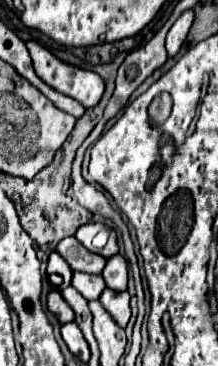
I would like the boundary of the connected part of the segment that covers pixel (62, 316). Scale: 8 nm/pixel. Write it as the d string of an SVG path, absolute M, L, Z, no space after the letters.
M50 290L46 302L48 302L48 304L46 304L48 310L50 310L62 324L74 320L74 312L72 312L72 308L66 304L66 300L62 298L62 294L60 294L58 290Z

